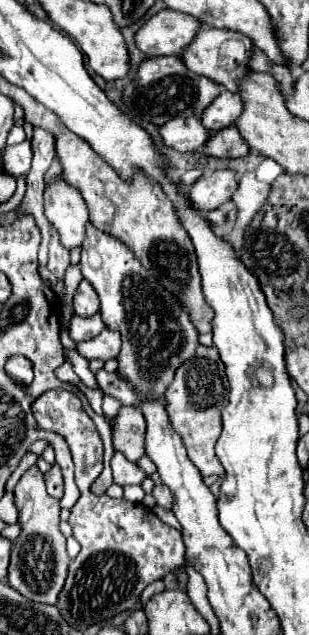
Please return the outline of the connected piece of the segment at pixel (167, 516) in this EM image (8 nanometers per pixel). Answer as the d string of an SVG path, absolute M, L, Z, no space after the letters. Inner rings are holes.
M155 506L153 512L159 516L161 522L165 522L165 524L169 524L169 526L181 530L181 526L179 526L179 522L177 522L177 518L175 518L175 514L173 514L171 510L165 510L165 508L161 508L161 506Z

